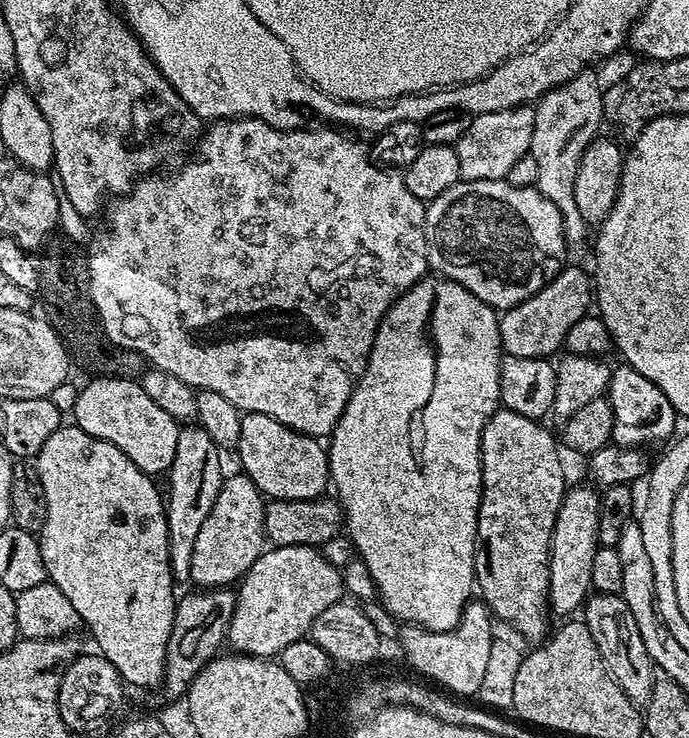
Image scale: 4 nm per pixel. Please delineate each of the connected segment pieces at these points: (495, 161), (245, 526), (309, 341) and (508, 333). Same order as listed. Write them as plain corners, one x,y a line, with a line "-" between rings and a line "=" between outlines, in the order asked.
535,107
513,108
511,112
491,112
472,117
470,126
454,146
458,154
460,179
502,180
510,174
510,166
518,158
529,155
534,138
=
243,474
229,475
210,506
202,531
194,541
194,554
190,561
190,581
197,589
222,588
243,580
254,562
266,550
264,535
264,505
266,497
254,486
251,478
=
241,116
230,120
218,120
209,123
203,129
198,141
200,153
189,164
182,165
177,172
172,172
169,176
160,177
160,174
149,174
137,180
132,185
131,192
111,201
112,209
110,209
111,204
107,209
107,212
109,211
108,229
101,234
100,241
96,245
92,244
90,248
90,251
95,255
95,259
88,264
88,289
90,290
90,298
96,307
100,324
104,328
104,333
108,335
108,339
117,348
122,348
125,352
137,352
139,356
144,357
151,367
166,370
166,374
174,374
174,378
182,378
182,382
186,382
194,390
202,392
214,390
214,394
222,394
222,398
226,398
229,402
234,402
234,406
239,408
241,413
266,414
296,432
317,438
328,438
331,437
334,426
350,398
352,389
356,386
356,381
364,373
364,367
368,361
370,350
374,346
374,338
382,318
388,313
390,306
396,299
404,293
404,289
412,288
421,278
429,275
430,269
428,267
428,247
426,246
425,201
414,198
414,194
410,194
410,190
406,190
406,182
399,171
387,172
386,169
379,168
368,157
367,150
358,141
351,140
348,137
351,135
345,134
332,126
316,127
320,128
311,128
311,126
303,128
275,128
266,122
254,119
253,116
=
566,266
533,296
518,302
518,306
503,309
500,316
501,349
507,355
518,358
555,357
564,348
564,339
566,334
570,334
570,326
574,326
578,318
589,315
593,304
593,277
589,273
587,276
580,268

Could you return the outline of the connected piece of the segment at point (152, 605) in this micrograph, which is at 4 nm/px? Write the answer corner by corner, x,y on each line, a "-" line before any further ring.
62,426
58,430
54,430
54,434
50,434
50,438
46,438
46,442
42,442
42,450
34,457
34,467
46,496
45,524
40,528
38,539
42,550
42,562
48,571
48,580
54,586
58,586
58,590
62,590
62,594
66,594
66,598
70,598
70,606
74,606
74,610
78,610
81,625
85,629
88,627
93,642
100,647
97,648
99,655
105,656
116,667
120,679
124,681
125,685
132,687
133,684
136,688
155,689
164,678
166,642
170,642
170,626
174,626
178,599
177,593
172,593
174,581
168,561
166,500
161,489
160,492
156,489
157,481
148,473
138,470
138,466
134,466
134,462
130,462
130,458
126,458
126,454
122,454
122,450
118,450
118,446
94,438
75,426
69,426
69,428

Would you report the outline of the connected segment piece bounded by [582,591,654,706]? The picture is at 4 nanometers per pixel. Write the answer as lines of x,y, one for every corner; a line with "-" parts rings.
593,591
582,605
584,625
594,634
594,642
598,642
598,654
614,682
637,706
647,704
650,690
654,690
654,665
650,654
646,654
646,646
638,635
638,626
634,622
634,614
630,614
630,606
619,594
606,594

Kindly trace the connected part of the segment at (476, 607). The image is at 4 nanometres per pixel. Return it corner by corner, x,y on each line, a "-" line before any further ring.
469,602
464,613
450,630
431,632
417,624
405,623
400,632
400,648
412,668
425,681
447,690
457,698
472,698
477,695
489,662
490,648
494,639
492,633
494,617
483,602

